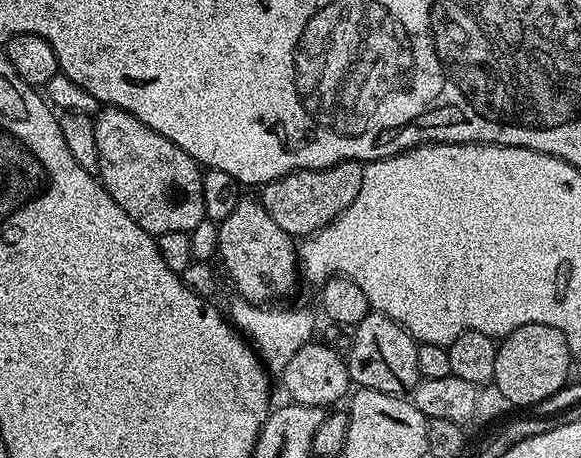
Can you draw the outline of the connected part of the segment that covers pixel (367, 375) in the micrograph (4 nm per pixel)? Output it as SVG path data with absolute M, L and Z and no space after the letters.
M377 310L353 329L351 348L345 351L347 372L356 388L368 387L381 393L406 396L418 386L421 376L417 369L419 343L397 321Z

